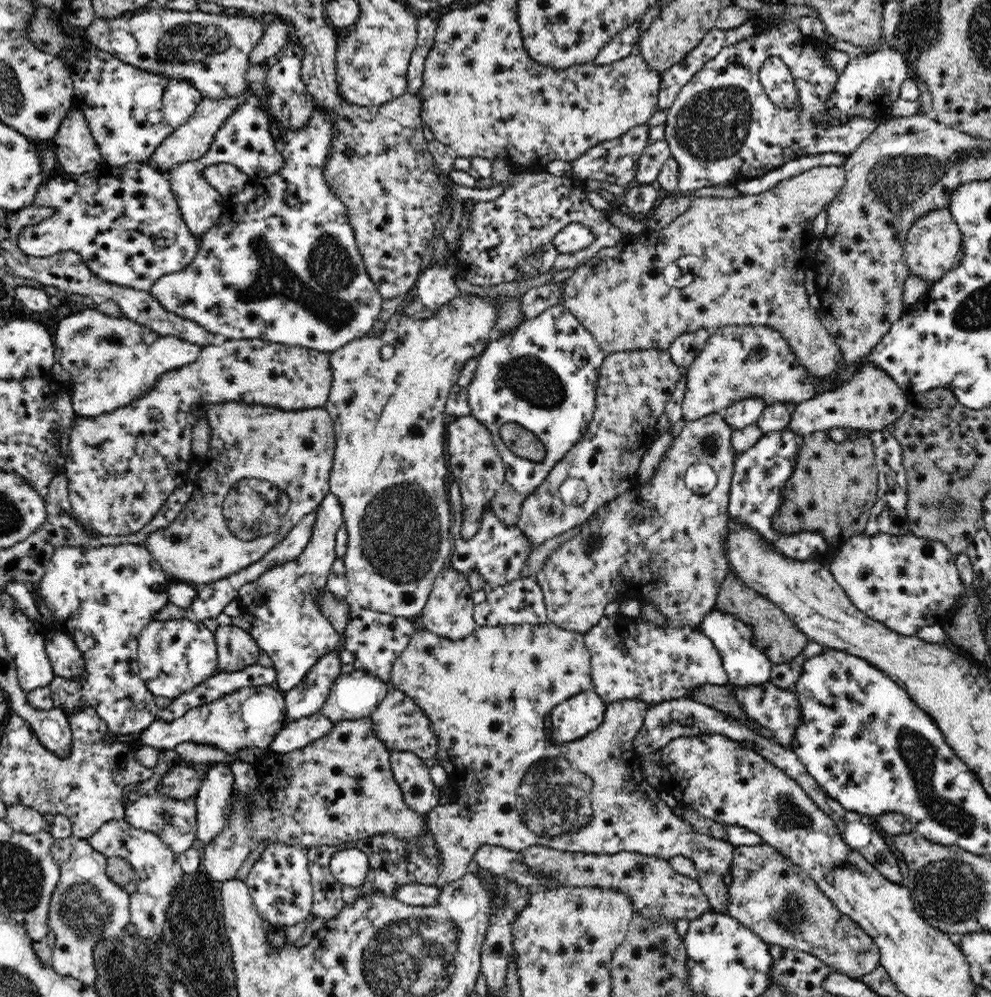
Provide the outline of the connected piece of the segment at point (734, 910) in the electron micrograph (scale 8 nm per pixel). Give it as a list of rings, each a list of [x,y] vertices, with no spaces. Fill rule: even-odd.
[[[768,843],[735,847],[729,873],[732,876],[732,882],[727,888],[725,912],[754,931],[764,942],[814,955],[830,965],[834,972],[853,979],[861,978],[881,965],[879,948],[868,933],[849,916],[842,914],[802,868]]]

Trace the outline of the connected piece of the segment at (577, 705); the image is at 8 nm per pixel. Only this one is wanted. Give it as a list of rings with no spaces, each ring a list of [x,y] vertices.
[[[592,690],[560,702],[551,710],[548,739],[566,743],[592,732],[602,721],[607,705]]]

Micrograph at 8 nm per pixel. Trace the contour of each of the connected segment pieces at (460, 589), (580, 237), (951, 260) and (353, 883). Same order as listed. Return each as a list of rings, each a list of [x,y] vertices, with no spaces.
[[[448,566],[435,580],[420,620],[428,632],[450,640],[462,640],[478,628],[474,621],[473,606],[473,592],[467,577]]]
[[[570,223],[564,226],[552,239],[554,250],[560,254],[584,253],[586,248],[596,240],[590,227],[582,223]]]
[[[948,209],[931,211],[912,224],[903,245],[909,271],[914,276],[923,278],[929,286],[938,282],[948,270],[956,268],[958,260],[962,258],[960,255],[962,254],[962,233]]]
[[[357,848],[338,851],[330,860],[334,879],[350,887],[359,887],[364,882],[369,866],[368,855]]]

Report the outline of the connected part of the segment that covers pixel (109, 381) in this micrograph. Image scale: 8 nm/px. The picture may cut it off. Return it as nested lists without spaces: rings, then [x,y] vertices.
[[[83,309],[72,313],[60,322],[56,328],[54,338],[55,362],[70,372],[69,392],[72,397],[73,409],[78,417],[96,418],[108,414],[116,408],[130,404],[144,396],[158,378],[166,372],[178,370],[186,364],[192,364],[200,357],[202,346],[190,344],[187,340],[180,340],[175,336],[162,336],[151,328],[138,324],[126,316],[108,316],[95,309]]]

